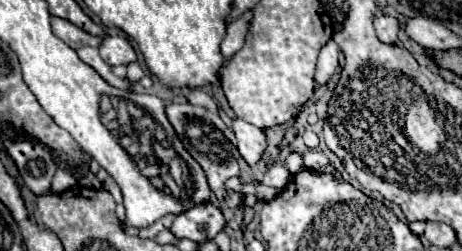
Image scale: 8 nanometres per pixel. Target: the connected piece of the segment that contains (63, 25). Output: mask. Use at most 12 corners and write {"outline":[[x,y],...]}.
{"outline":[[52,17],[52,31],[68,47],[98,47],[92,37],[66,19]]}

